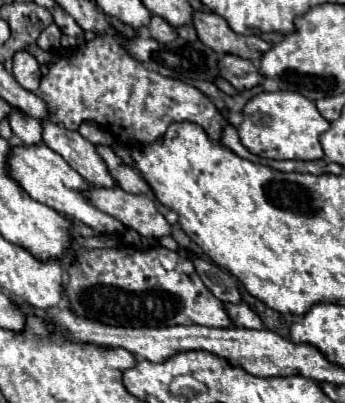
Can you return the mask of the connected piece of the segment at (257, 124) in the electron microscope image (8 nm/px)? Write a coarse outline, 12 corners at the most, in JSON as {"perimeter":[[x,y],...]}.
{"perimeter":[[259,93],[239,139],[263,159],[323,159],[329,129],[299,93]]}

